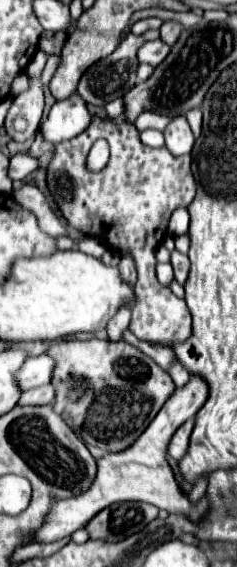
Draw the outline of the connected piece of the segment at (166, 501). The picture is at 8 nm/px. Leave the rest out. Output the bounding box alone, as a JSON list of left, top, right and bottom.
[29,377,207,543]

